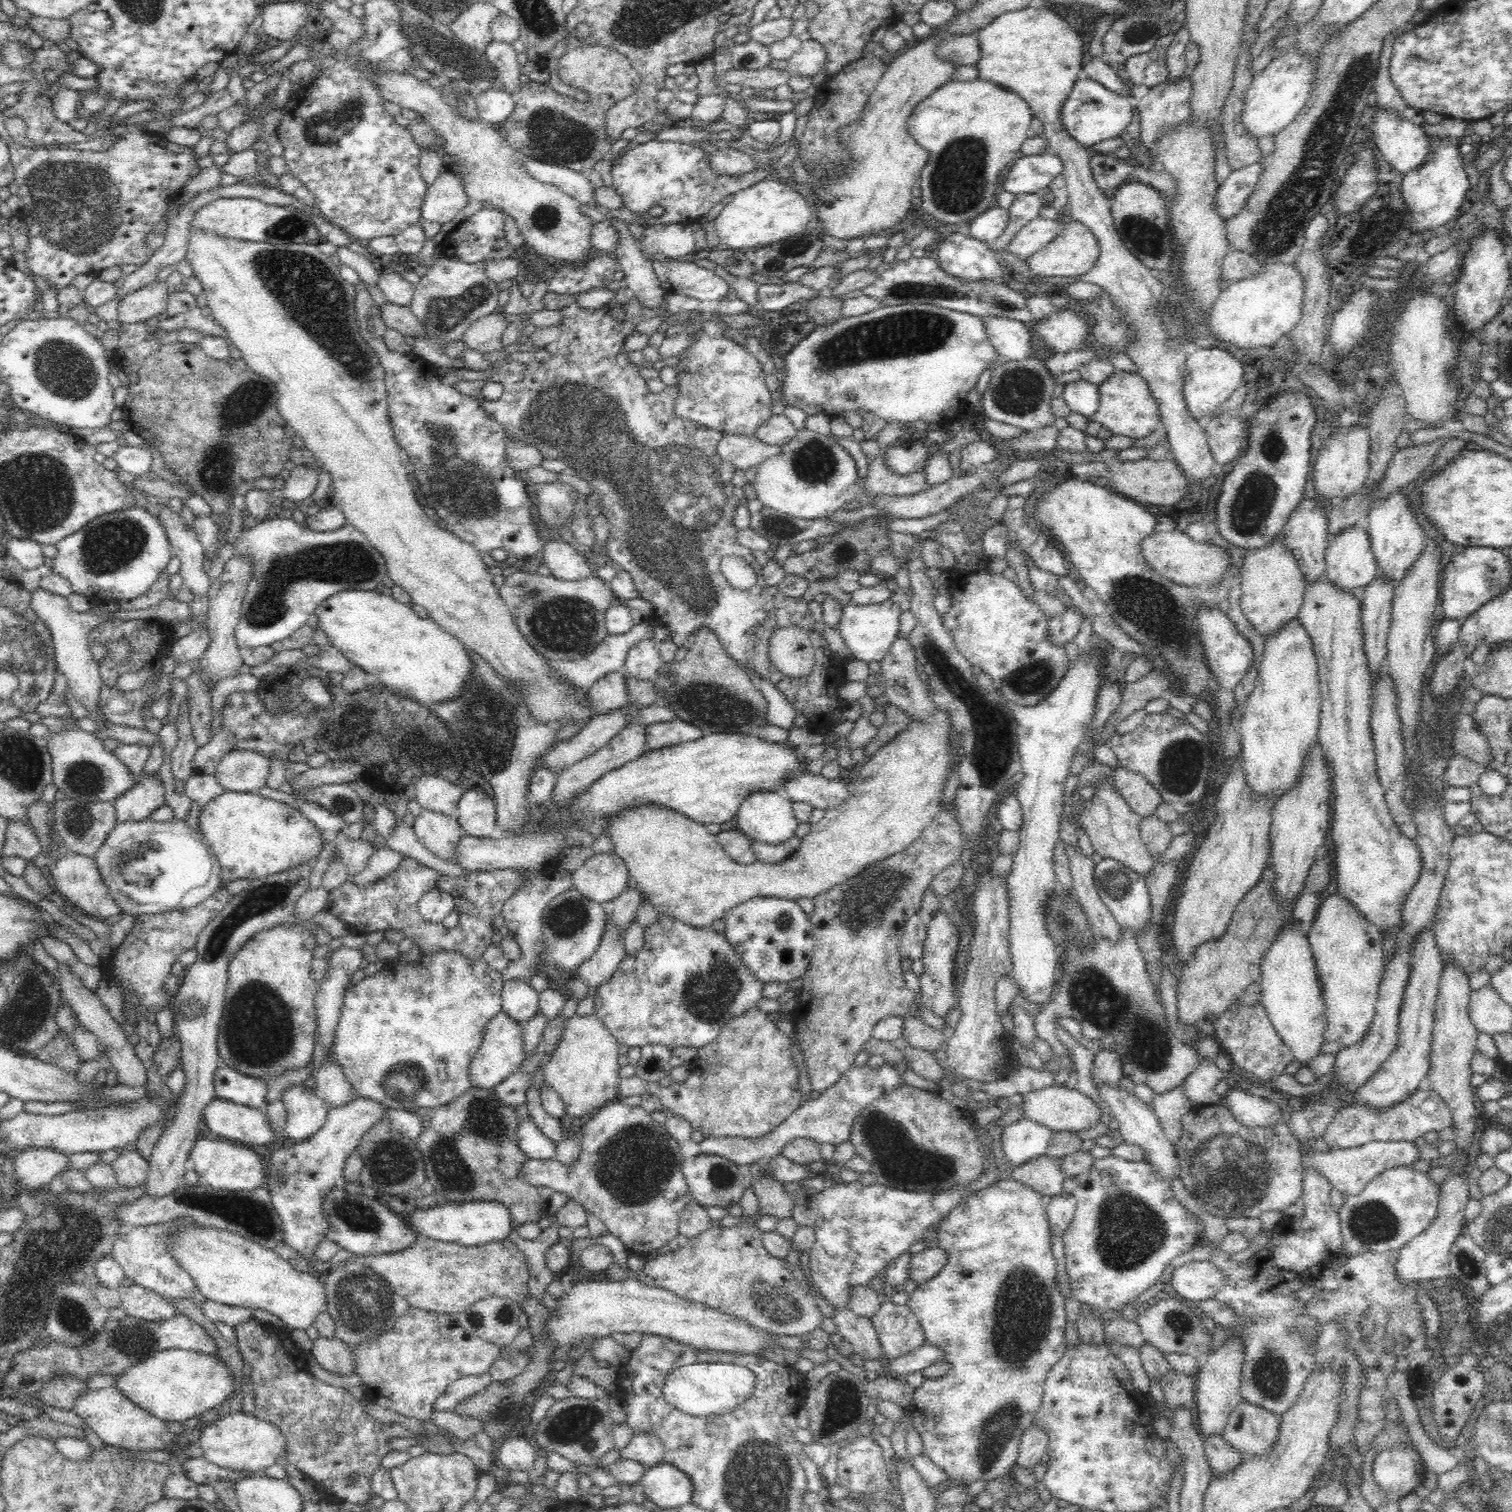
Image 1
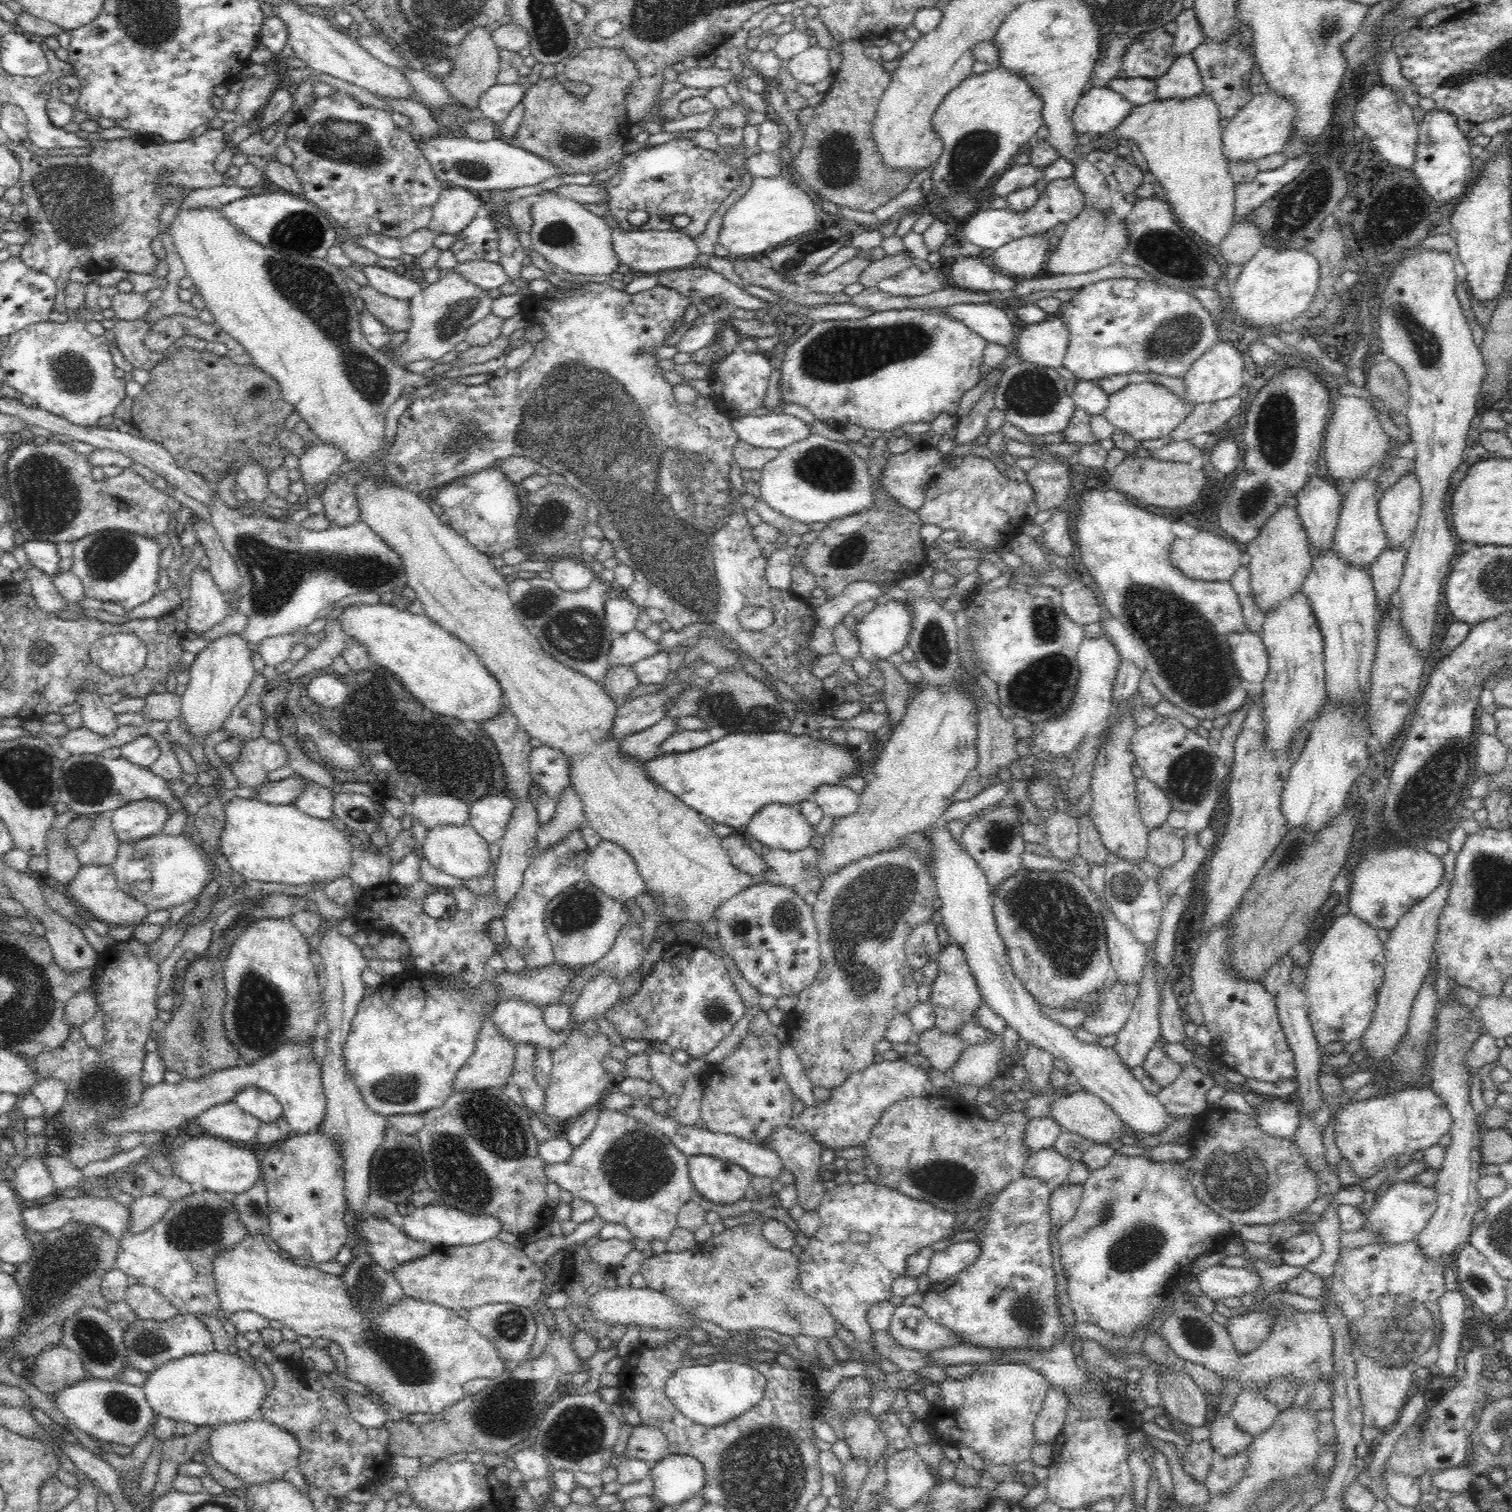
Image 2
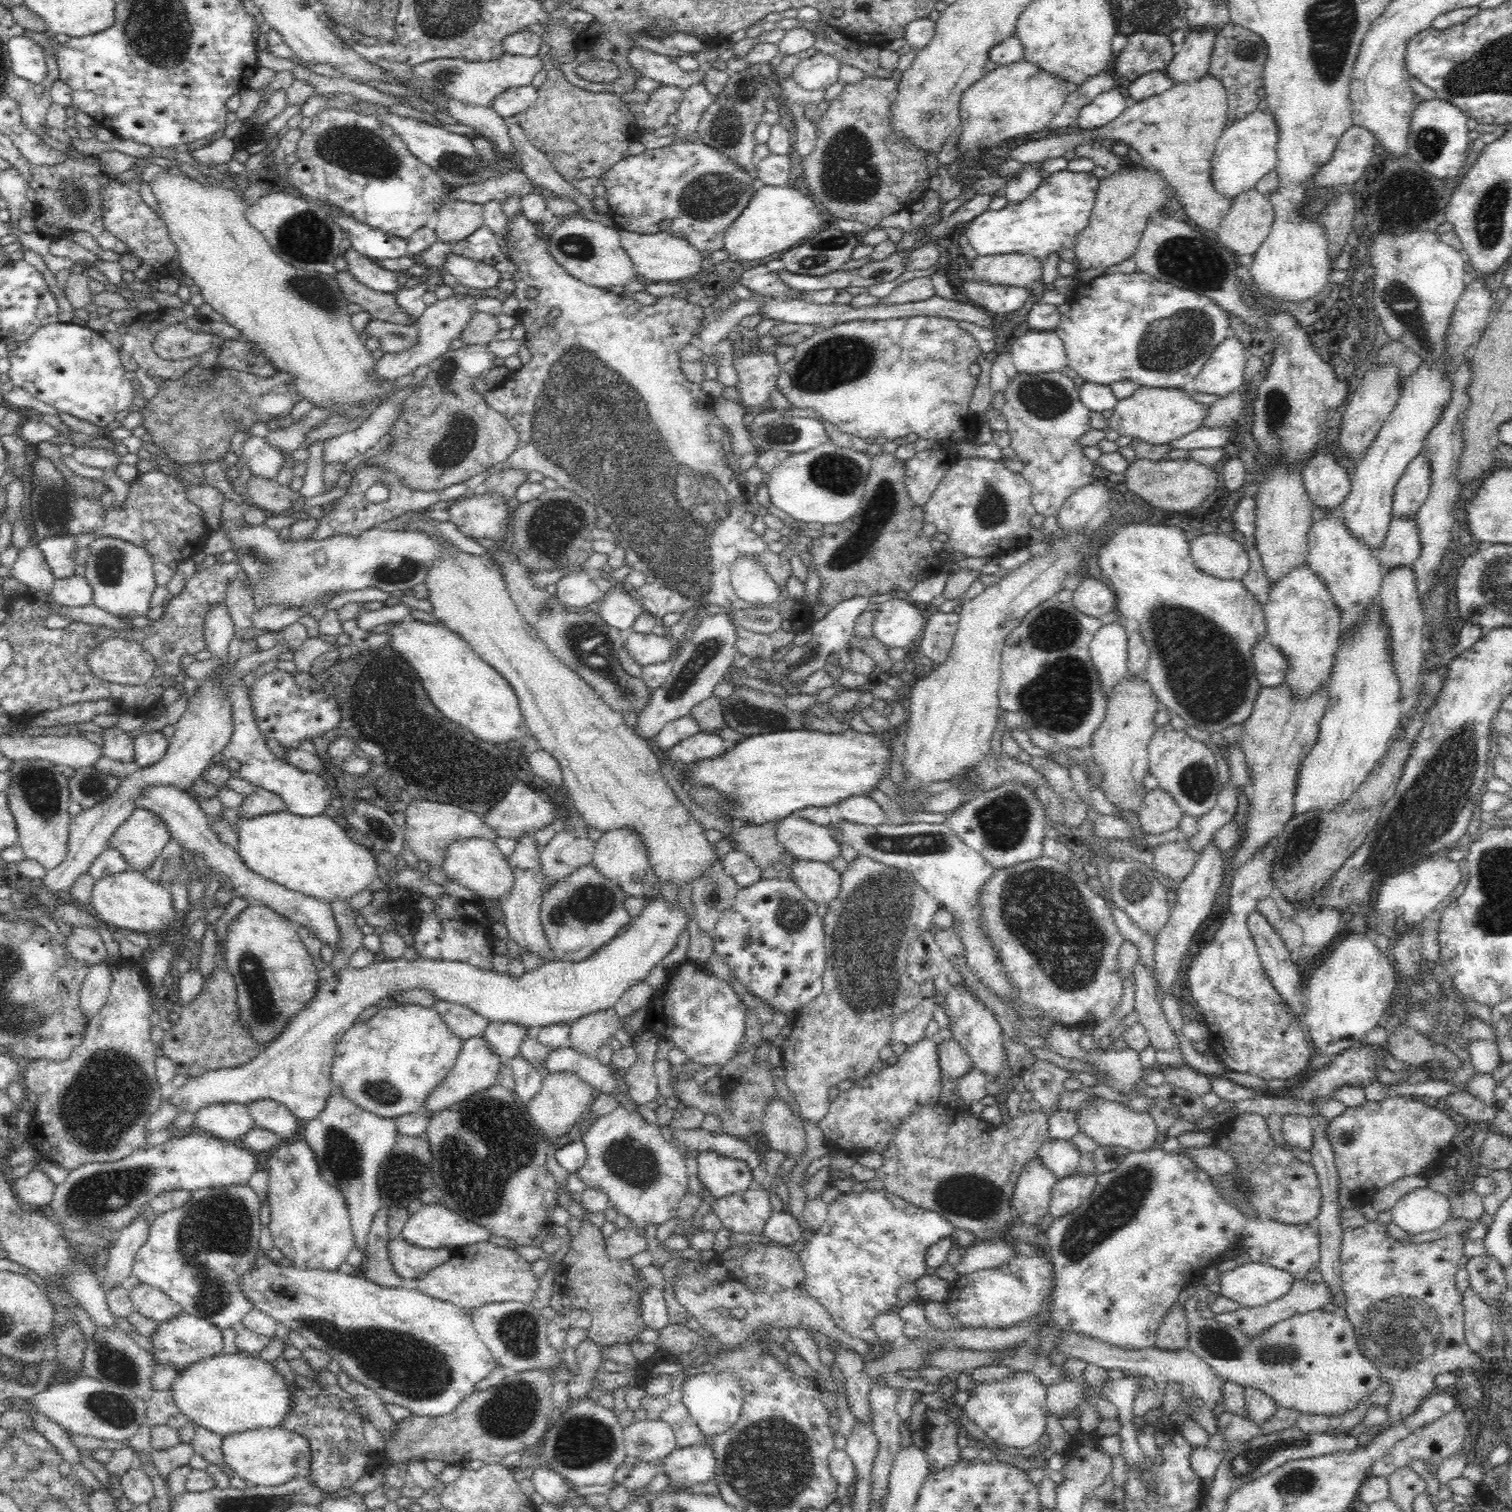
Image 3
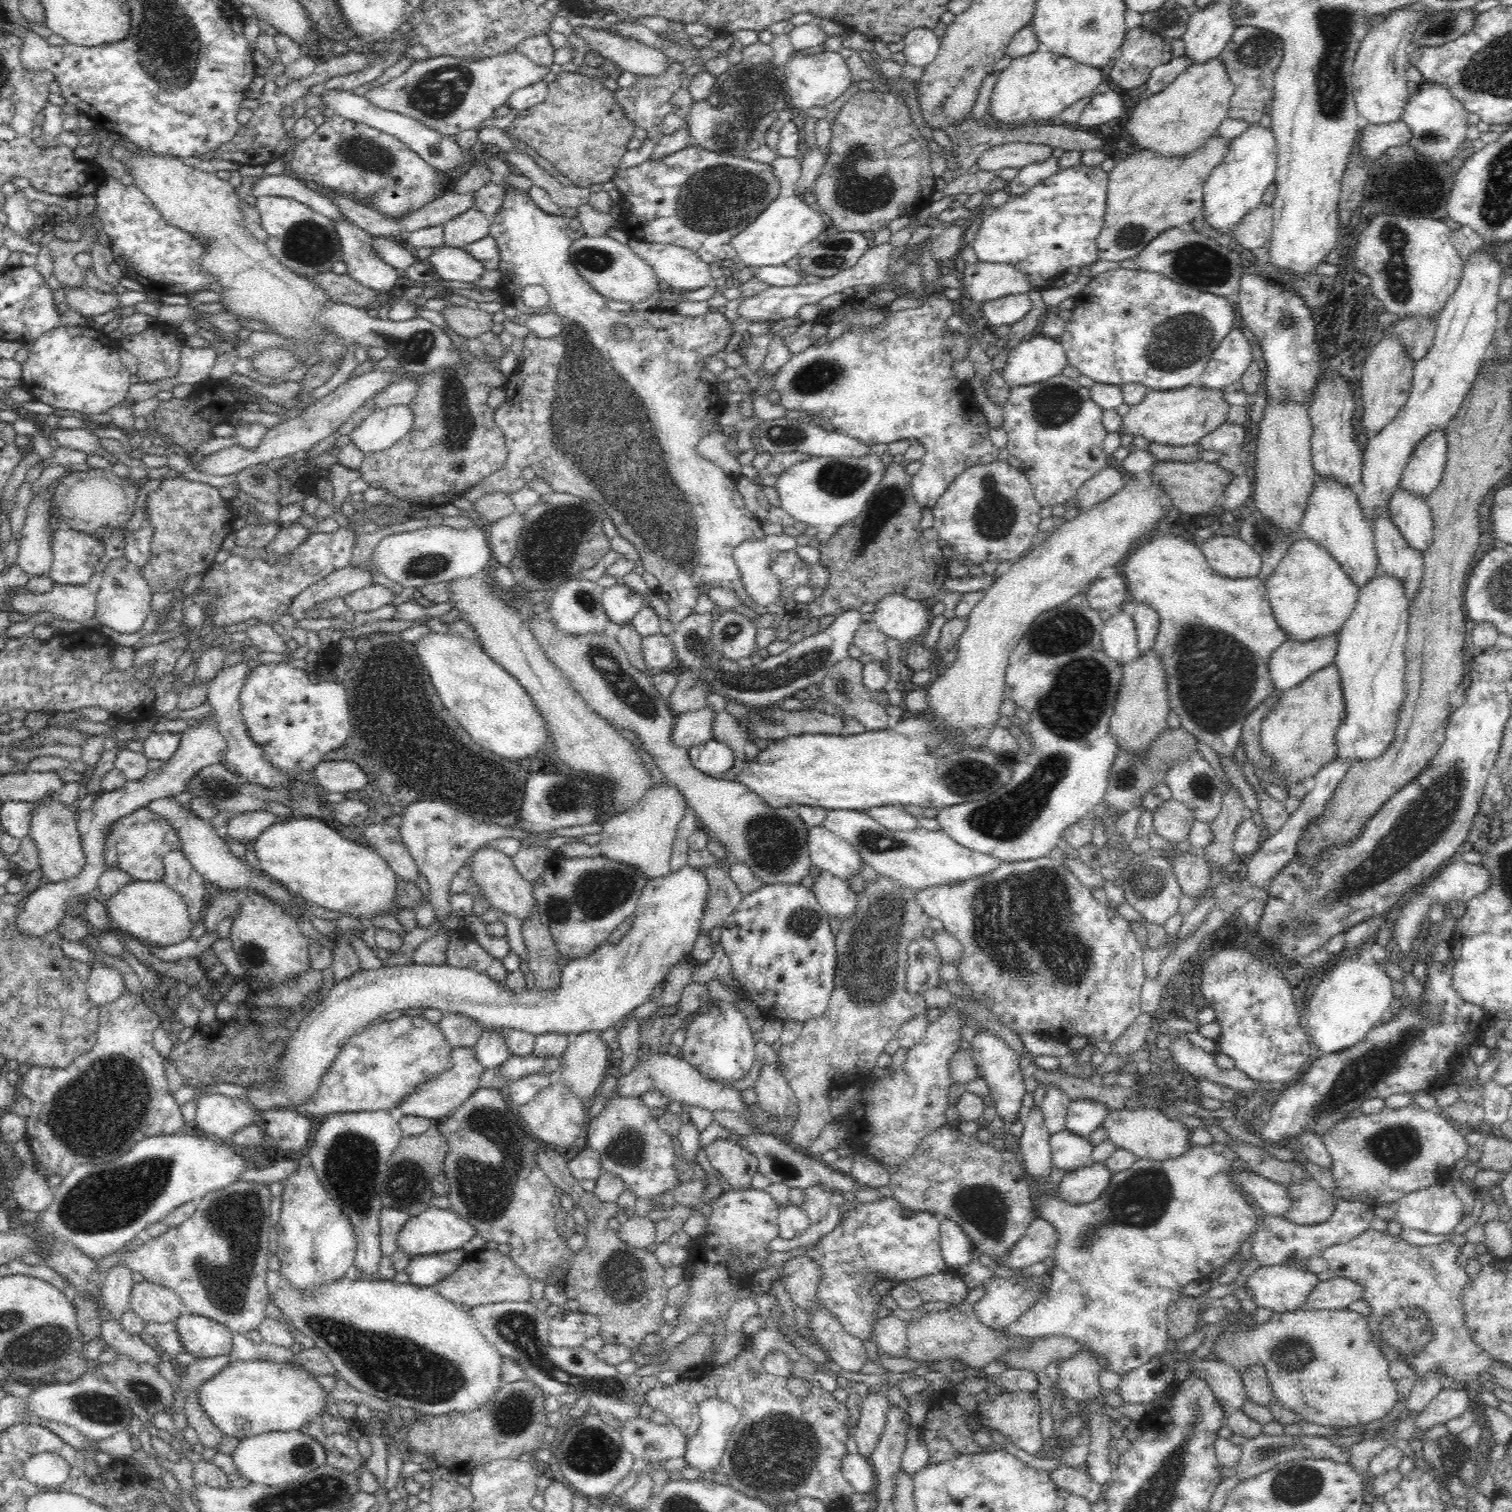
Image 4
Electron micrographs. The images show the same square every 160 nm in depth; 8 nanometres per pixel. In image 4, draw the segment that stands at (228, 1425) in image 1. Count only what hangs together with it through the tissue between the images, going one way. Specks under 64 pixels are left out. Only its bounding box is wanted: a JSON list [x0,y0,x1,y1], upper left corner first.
[231,1431,327,1487]

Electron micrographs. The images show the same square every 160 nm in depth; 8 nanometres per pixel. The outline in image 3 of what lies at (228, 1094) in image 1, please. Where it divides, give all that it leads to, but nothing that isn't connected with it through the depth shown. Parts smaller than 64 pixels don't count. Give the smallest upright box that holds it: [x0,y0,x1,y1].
[248,1100,300,1141]

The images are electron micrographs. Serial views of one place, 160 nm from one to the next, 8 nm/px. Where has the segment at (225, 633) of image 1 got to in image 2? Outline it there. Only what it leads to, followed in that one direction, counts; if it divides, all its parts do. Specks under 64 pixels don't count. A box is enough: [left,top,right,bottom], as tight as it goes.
[180,634,256,748]

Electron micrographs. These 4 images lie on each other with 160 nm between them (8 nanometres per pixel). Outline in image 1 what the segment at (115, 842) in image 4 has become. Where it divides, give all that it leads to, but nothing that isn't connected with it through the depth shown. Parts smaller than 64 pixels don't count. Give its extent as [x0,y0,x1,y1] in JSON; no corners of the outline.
[113,774,166,822]

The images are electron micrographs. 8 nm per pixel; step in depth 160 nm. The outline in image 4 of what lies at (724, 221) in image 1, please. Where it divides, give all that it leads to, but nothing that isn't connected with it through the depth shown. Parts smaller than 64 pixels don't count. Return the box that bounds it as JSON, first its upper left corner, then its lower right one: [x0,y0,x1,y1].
[732,194,826,268]

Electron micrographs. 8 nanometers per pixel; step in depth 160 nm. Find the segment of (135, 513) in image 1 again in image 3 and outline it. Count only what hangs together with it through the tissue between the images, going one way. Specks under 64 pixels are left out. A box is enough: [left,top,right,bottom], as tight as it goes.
[84,536,156,619]

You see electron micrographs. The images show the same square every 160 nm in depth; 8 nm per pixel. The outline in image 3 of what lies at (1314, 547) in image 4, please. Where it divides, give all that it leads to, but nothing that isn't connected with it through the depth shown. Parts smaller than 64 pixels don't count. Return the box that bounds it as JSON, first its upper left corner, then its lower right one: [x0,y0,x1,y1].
[1264,562,1342,698]

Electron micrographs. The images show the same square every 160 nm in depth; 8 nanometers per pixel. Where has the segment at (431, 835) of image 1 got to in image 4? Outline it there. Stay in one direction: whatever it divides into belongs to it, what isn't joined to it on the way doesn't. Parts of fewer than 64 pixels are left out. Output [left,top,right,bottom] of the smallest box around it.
[470,845,536,924]

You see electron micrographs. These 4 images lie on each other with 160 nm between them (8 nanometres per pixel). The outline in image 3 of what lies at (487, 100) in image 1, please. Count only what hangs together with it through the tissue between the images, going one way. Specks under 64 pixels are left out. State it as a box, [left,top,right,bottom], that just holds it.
[493,85,538,119]

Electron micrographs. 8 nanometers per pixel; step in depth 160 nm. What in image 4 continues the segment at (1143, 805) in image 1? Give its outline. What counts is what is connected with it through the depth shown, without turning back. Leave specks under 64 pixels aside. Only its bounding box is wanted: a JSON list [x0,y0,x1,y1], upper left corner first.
[1153,800,1195,843]

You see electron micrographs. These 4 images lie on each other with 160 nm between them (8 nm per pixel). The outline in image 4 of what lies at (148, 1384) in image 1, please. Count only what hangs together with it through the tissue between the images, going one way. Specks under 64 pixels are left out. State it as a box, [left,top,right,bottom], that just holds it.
[197,1361,335,1440]

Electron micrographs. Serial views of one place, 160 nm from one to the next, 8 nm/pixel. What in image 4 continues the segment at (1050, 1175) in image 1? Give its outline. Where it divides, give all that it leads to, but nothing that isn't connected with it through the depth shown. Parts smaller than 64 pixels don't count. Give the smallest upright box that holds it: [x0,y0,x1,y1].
[1050,1131,1094,1173]

